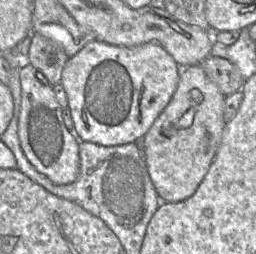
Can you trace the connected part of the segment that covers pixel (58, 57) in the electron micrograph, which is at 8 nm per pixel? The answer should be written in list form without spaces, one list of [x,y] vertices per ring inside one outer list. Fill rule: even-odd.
[[[32,33],[26,62],[43,74],[52,86],[60,83],[63,68],[68,61],[63,44],[41,33]]]

